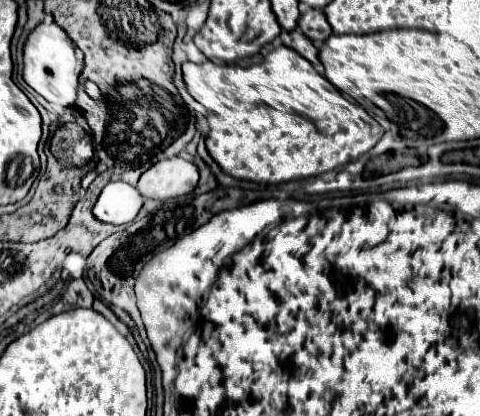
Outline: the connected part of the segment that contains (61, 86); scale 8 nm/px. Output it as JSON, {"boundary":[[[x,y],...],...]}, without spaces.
{"boundary":[[[51,18],[43,20],[33,28],[27,36],[23,46],[23,78],[25,82],[41,94],[47,102],[59,106],[75,106],[77,88],[79,88],[79,74],[83,70],[83,60],[77,54],[75,44],[71,44],[65,30],[61,30]]]}

